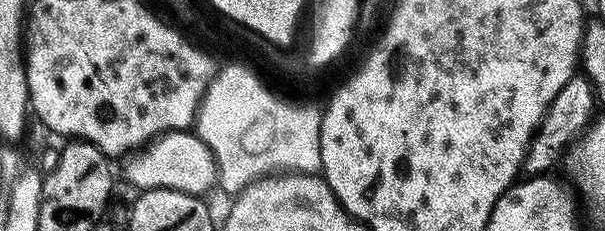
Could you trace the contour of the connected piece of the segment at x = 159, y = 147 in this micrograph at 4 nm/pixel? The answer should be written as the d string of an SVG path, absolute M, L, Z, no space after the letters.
M171 130L168 134L160 135L143 150L133 153L124 164L124 178L130 185L136 186L137 191L166 188L204 196L207 195L207 190L211 186L215 187L218 182L212 150L199 134L186 130Z

